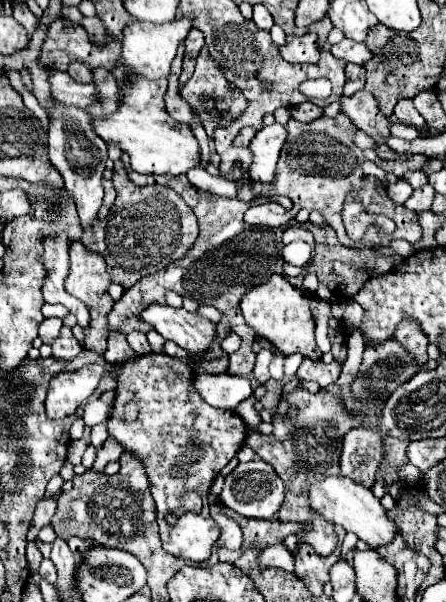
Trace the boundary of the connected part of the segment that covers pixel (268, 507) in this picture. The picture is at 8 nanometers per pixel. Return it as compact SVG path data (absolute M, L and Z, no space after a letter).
M252 460L252 462L240 462L228 476L224 490L220 494L220 500L224 506L236 510L238 514L246 518L272 518L282 506L284 500L284 484L280 476L276 476L274 468L266 464L264 460Z

